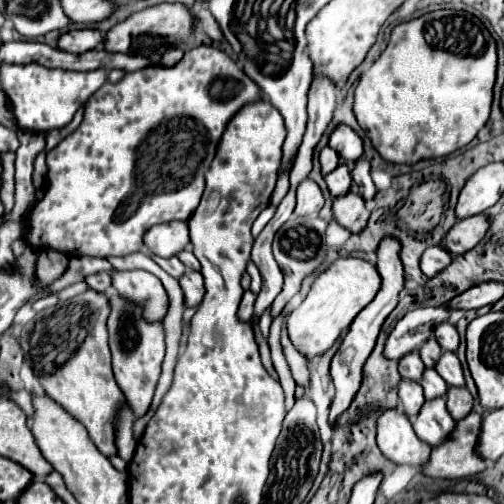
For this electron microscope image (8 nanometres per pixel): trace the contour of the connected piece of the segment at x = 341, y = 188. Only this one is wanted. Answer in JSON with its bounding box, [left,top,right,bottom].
[325,164,353,198]

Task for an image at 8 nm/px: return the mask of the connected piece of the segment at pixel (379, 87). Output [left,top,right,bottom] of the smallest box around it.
[355,10,497,164]

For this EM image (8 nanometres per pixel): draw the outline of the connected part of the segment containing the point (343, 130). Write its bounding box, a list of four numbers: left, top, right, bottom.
[329,126,363,166]

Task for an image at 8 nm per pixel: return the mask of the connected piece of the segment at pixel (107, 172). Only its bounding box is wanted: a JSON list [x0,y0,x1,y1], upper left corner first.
[25,46,259,256]

